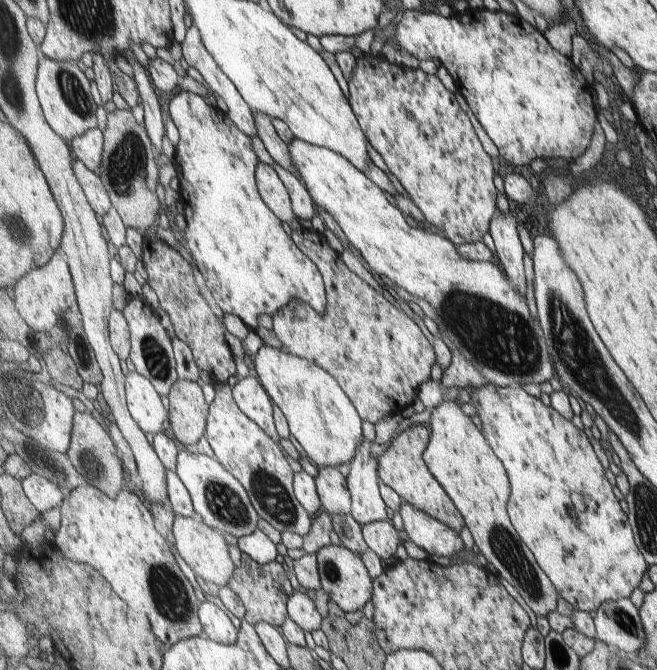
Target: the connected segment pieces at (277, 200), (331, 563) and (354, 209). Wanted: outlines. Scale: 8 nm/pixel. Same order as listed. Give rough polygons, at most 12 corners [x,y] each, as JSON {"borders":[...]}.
{"borders":[[[260,162],[259,192],[283,223],[296,214],[289,191],[273,165]],[[345,545],[317,554],[322,588],[346,612],[367,606],[374,580]],[[288,145],[369,271],[499,387],[556,370],[499,261],[411,228],[344,154]]]}

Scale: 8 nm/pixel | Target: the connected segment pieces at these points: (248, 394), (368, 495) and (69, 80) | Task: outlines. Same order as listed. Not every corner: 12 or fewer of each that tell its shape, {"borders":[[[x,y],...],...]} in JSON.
{"borders":[[[258,377],[239,378],[234,399],[275,442],[274,402]],[[362,438],[350,462],[352,515],[389,521],[379,492],[378,457]],[[41,54],[36,88],[68,144],[99,126],[95,82]]]}

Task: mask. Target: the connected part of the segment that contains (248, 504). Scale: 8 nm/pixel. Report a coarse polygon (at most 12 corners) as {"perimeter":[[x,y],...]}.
{"perimeter":[[181,451],[200,516],[231,539],[259,530],[248,490],[216,456]]}

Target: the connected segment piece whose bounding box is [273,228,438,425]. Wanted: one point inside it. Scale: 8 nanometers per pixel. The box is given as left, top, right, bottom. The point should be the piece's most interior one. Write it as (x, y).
(378, 353)

